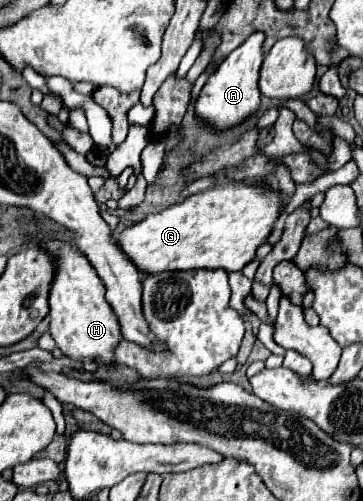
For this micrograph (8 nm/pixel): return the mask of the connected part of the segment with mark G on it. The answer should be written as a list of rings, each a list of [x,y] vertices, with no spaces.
[[[222,181],[220,185],[196,193],[160,213],[148,215],[136,225],[124,229],[114,243],[146,275],[190,269],[242,271],[256,257],[256,249],[266,243],[280,215],[280,199],[272,187],[256,187],[240,181]]]

